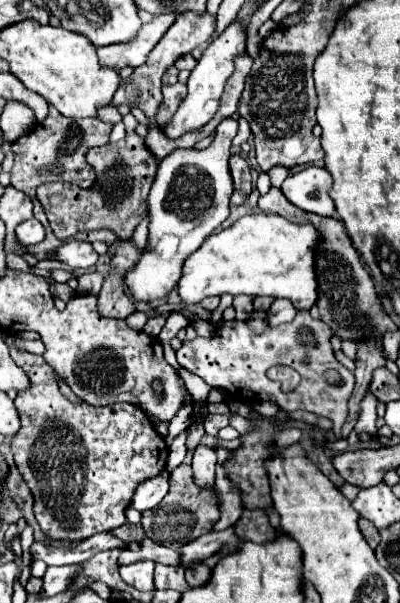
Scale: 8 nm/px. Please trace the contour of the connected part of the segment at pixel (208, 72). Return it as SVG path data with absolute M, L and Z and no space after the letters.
M233 19L231 25L209 43L209 47L203 51L201 59L197 61L197 67L191 71L191 77L187 81L189 93L183 99L183 105L177 109L173 119L163 127L167 137L177 139L187 131L201 129L205 123L209 123L215 117L215 113L219 111L219 105L221 105L225 83L235 71L235 57L245 55L245 37L247 37L247 27L239 19Z

